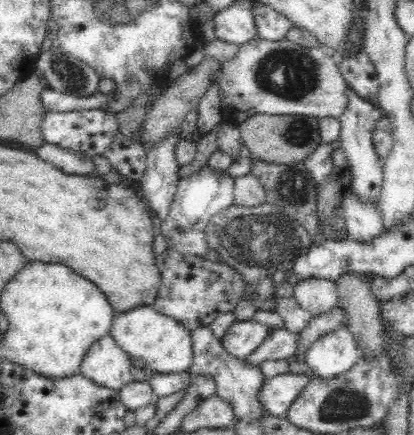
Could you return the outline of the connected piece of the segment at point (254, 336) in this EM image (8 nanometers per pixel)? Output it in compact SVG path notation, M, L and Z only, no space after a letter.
M236 319L220 340L229 355L243 360L250 353L253 353L266 337L267 328L265 328L265 324L255 322L252 319L249 321Z

